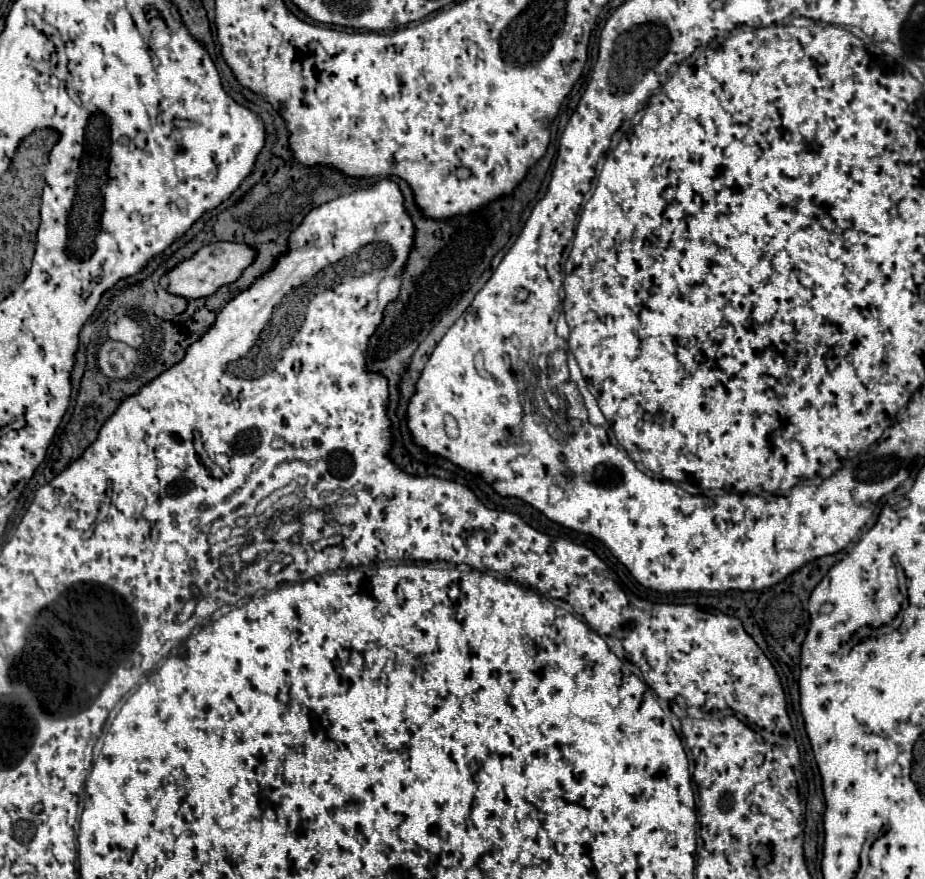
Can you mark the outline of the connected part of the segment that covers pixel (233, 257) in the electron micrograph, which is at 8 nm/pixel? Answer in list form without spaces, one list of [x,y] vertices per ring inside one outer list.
[[[214,242],[204,248],[200,248],[194,256],[180,260],[172,270],[166,272],[168,278],[168,292],[182,296],[182,298],[204,298],[214,294],[220,286],[234,282],[240,272],[254,260],[256,252],[250,250],[244,244],[234,244],[234,242]]]

